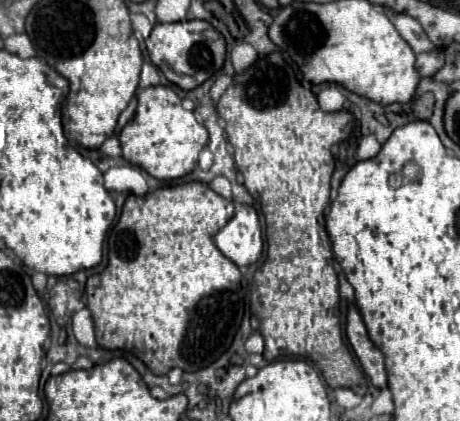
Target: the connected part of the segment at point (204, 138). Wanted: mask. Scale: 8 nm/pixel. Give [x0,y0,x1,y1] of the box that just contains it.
[120,86,208,180]

